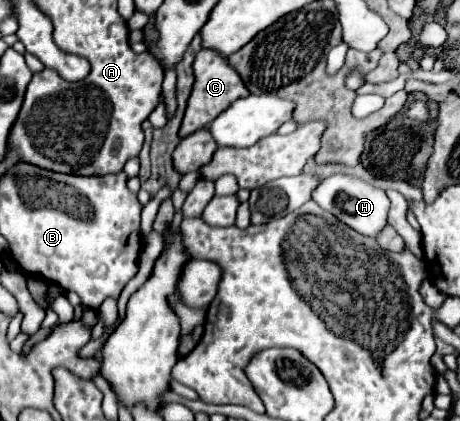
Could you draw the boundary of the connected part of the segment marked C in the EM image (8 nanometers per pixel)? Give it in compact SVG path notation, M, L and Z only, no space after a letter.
M203 48L195 56L193 74L195 74L195 82L193 82L191 96L187 100L187 110L185 110L181 128L179 128L179 138L185 138L185 136L205 128L209 122L213 122L213 118L217 118L235 100L239 100L243 96L249 96L249 90L241 82L239 74L235 70L231 70L231 66L227 66L227 60L223 56L219 56L217 52L213 52L213 50Z

